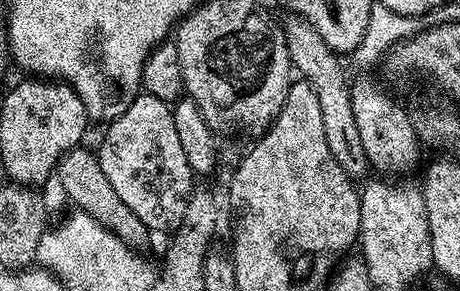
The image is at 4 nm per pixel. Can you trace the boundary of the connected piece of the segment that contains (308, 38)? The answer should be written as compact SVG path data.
M292 16L289 19L289 22L283 23L282 26L284 43L288 49L288 61L294 67L295 73L296 70L300 73L297 75L303 81L312 83L314 96L318 96L318 105L322 108L322 128L326 131L326 144L330 148L330 156L338 160L338 168L347 172L349 178L363 179L363 174L369 173L370 167L366 148L362 148L362 136L358 136L358 124L354 124L350 78L344 75L344 70L340 67L341 59L336 51L329 48L322 36L318 36L315 28L303 18Z

